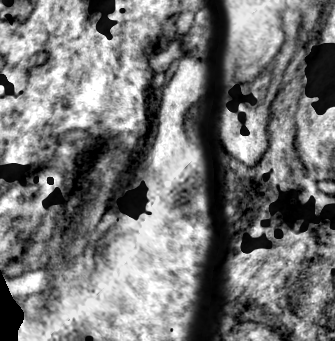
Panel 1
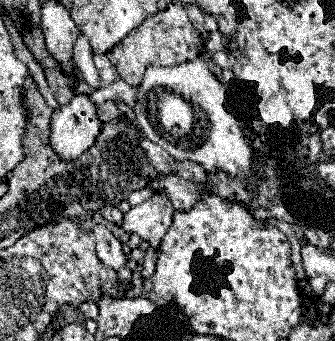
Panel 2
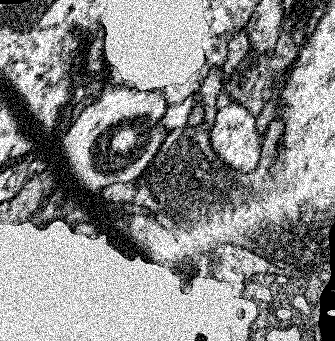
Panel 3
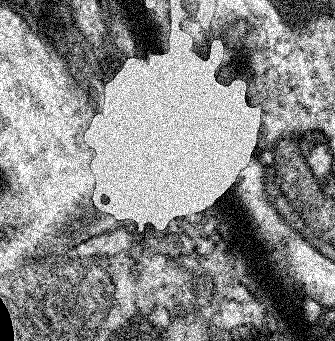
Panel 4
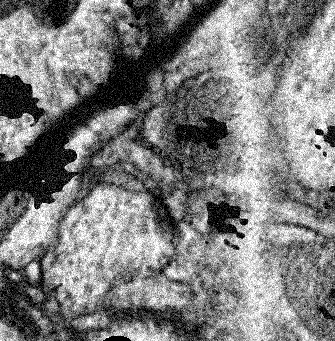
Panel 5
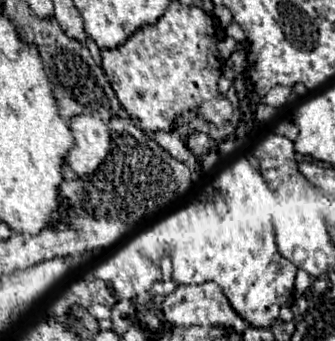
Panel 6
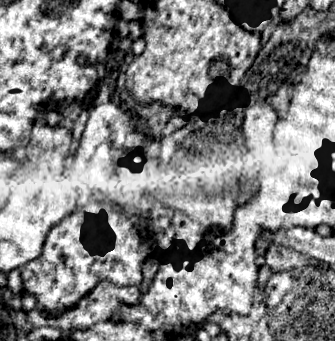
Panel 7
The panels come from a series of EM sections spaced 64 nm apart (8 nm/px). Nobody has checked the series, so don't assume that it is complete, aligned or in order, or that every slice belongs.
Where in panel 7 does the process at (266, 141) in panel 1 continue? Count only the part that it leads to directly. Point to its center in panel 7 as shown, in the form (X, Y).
(257, 121)

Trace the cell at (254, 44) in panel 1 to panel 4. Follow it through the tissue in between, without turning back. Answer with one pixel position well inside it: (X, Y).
(92, 16)

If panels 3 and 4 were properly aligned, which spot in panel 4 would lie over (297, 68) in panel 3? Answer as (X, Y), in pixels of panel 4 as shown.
(61, 80)

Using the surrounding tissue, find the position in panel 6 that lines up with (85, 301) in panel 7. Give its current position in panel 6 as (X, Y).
(229, 299)

